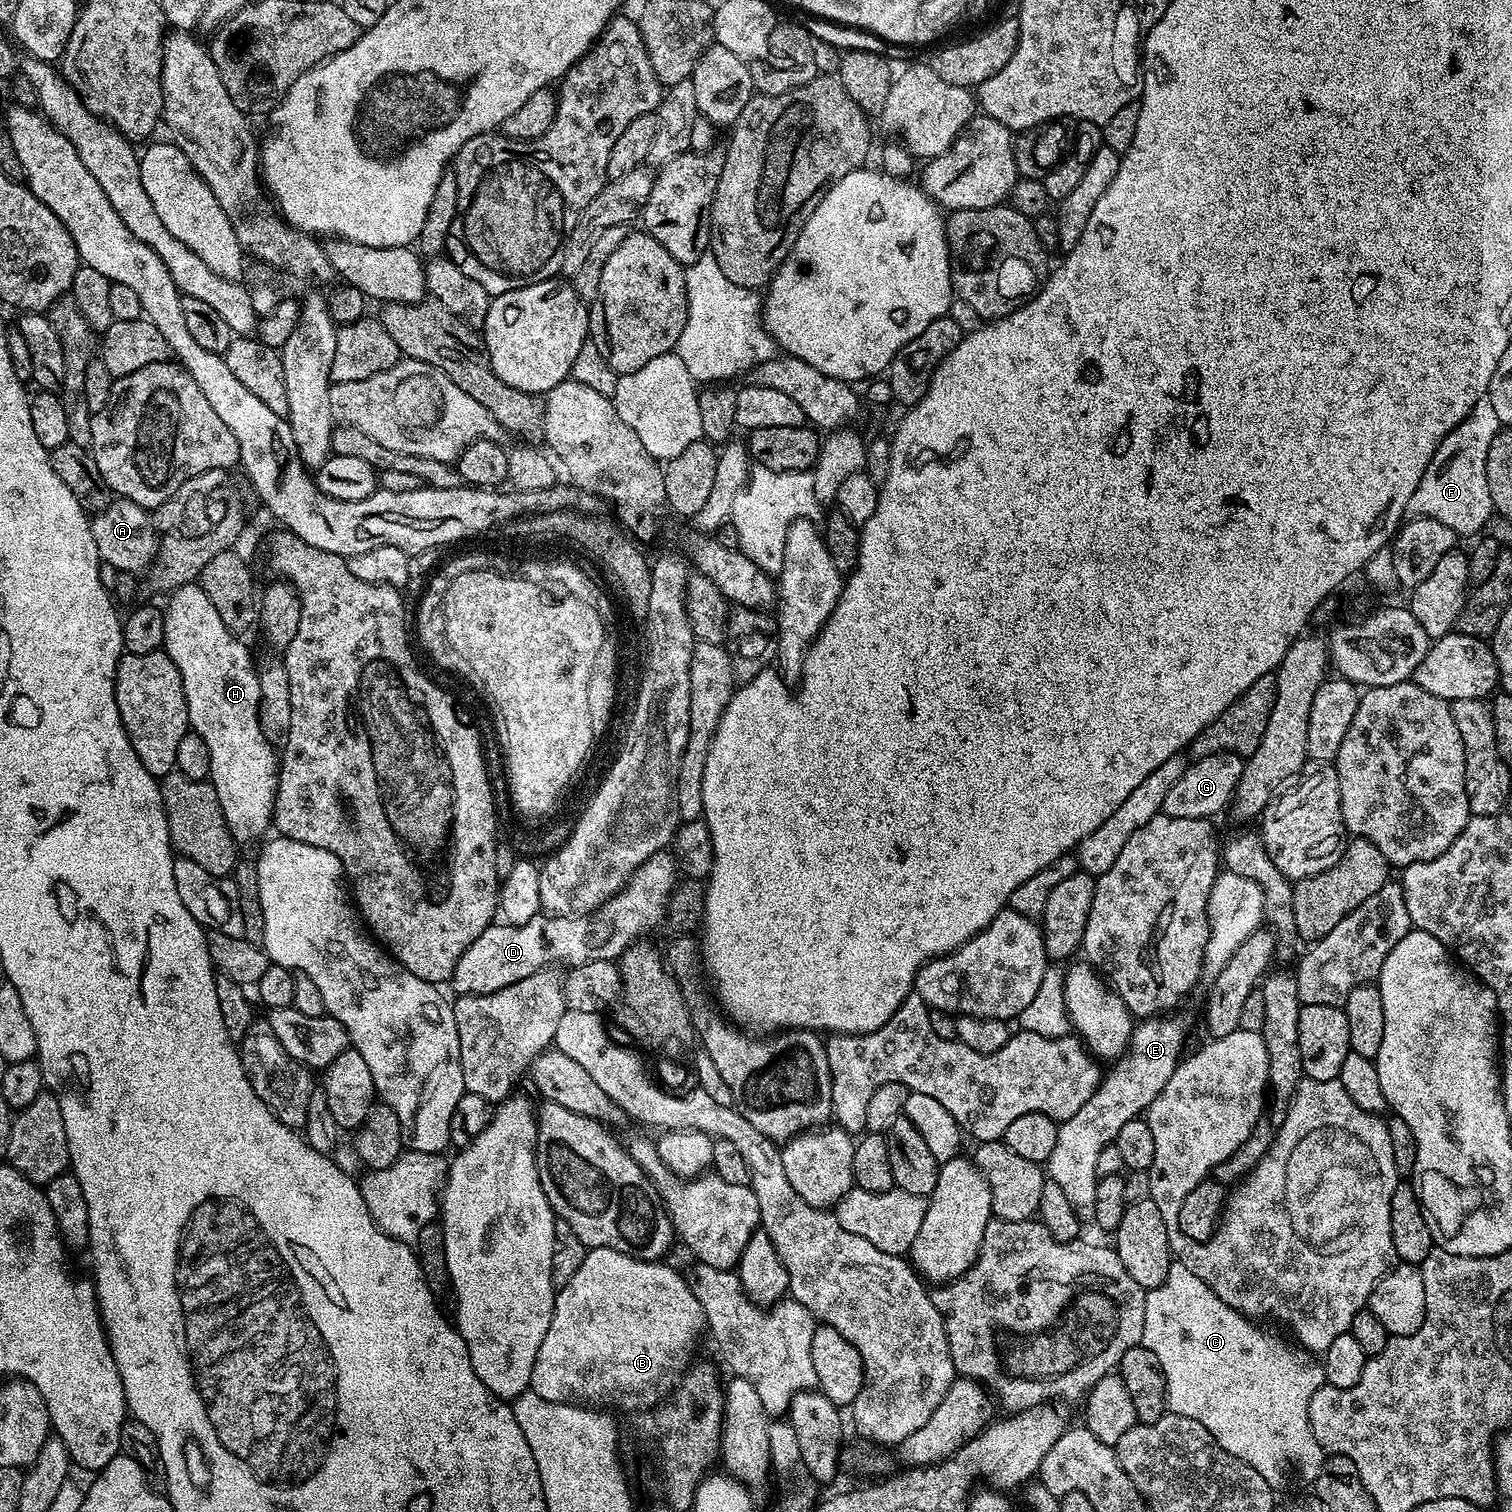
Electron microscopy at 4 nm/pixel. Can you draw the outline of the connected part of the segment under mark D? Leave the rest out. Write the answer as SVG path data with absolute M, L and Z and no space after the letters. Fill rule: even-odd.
M664 849L651 855L642 866L636 868L624 887L606 902L608 913L601 911L596 914L601 916L588 919L588 916L538 914L530 922L519 926L507 922L493 922L486 930L482 930L482 934L478 934L478 938L474 938L474 942L470 942L470 946L466 946L462 958L458 958L458 966L452 975L450 987L453 988L453 993L461 996L485 996L506 986L514 986L514 982L522 982L522 978L530 978L530 974L547 969L555 960L561 960L570 968L585 965L586 962L618 960L633 942L639 941L647 935L646 932L665 921L670 894L676 888L679 878L675 855L669 849Z

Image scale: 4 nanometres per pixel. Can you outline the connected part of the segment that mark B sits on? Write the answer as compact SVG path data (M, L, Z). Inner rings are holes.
M609 1248L587 1249L584 1253L582 1266L578 1266L574 1278L570 1278L570 1282L559 1285L554 1310L550 1318L550 1330L546 1330L546 1338L542 1338L542 1346L538 1346L538 1354L534 1358L530 1389L549 1402L595 1406L600 1410L621 1408L624 1412L636 1412L639 1408L655 1409L675 1389L684 1373L688 1371L694 1360L692 1351L695 1350L700 1335L705 1335L706 1332L702 1306L698 1302L698 1298L694 1298L691 1283L685 1277L683 1280L680 1276L683 1275L677 1269L671 1268L667 1262L640 1260L637 1256L627 1256L618 1250L610 1250Z

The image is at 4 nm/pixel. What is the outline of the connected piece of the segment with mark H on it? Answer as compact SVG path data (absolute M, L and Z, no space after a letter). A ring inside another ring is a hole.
M199 583L184 584L182 587L175 589L167 597L168 604L163 605L164 621L166 622L166 634L164 635L163 651L167 652L168 657L174 662L174 666L178 666L178 674L182 674L182 690L186 694L186 706L188 707L188 723L191 731L198 734L198 738L202 738L202 742L206 742L206 750L210 750L210 770L208 775L210 783L214 786L214 790L218 794L218 802L222 802L222 810L224 817L228 823L228 829L232 831L232 836L236 839L237 845L244 846L251 840L256 840L263 834L267 828L273 827L272 823L272 807L276 801L276 782L278 779L278 752L274 749L273 741L268 740L266 734L263 733L262 726L259 725L259 678L257 669L252 669L252 656L248 653L248 648L243 644L241 637L237 633L231 632L226 626L226 622L222 622L222 617L218 614L218 610L214 610L214 605L210 603L210 598L206 598L206 590L202 590Z

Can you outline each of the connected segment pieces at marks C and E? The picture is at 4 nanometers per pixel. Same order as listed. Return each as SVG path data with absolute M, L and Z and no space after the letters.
M1178 1262L1170 1266L1162 1286L1147 1289L1144 1298L1142 1344L1158 1358L1158 1366L1162 1366L1168 1391L1168 1412L1202 1422L1226 1454L1234 1454L1234 1458L1242 1458L1246 1466L1254 1466L1273 1490L1280 1490L1287 1482L1287 1468L1296 1468L1297 1474L1308 1482L1315 1481L1326 1453L1310 1430L1308 1411L1310 1398L1325 1387L1324 1365L1300 1350L1292 1356L1291 1350L1278 1337L1255 1326L1251 1319L1228 1306L1206 1282Z
M1161 1014L1159 1016L1150 1016L1141 1019L1132 1029L1132 1037L1128 1039L1128 1051L1109 1067L1112 1068L1109 1072L1107 1069L1106 1075L1101 1079L1100 1085L1096 1088L1096 1093L1086 1102L1082 1102L1082 1110L1078 1110L1078 1114L1074 1114L1074 1118L1065 1120L1060 1124L1060 1129L1058 1130L1058 1143L1054 1145L1054 1150L1050 1153L1050 1158L1046 1161L1046 1176L1047 1179L1058 1183L1059 1187L1063 1189L1067 1201L1069 1201L1070 1205L1073 1207L1074 1214L1077 1215L1077 1218L1081 1222L1094 1221L1094 1190L1096 1189L1096 1181L1098 1179L1096 1174L1098 1168L1098 1154L1102 1154L1102 1150L1106 1150L1108 1144L1115 1142L1118 1138L1118 1130L1122 1130L1122 1126L1126 1126L1126 1122L1130 1122L1131 1120L1137 1119L1141 1114L1147 1113L1148 1107L1154 1102L1154 1098L1158 1098L1158 1094L1162 1094L1162 1086L1166 1086L1166 1082L1170 1082L1170 1074L1174 1074L1174 1070L1180 1065L1182 1053L1185 1051L1185 1049L1183 1050L1184 1028L1178 1021L1171 1020L1170 1017L1171 1015Z

